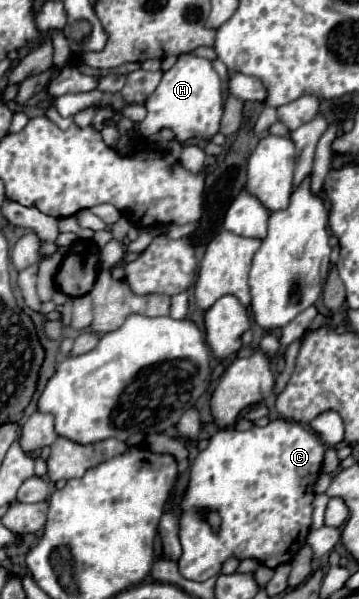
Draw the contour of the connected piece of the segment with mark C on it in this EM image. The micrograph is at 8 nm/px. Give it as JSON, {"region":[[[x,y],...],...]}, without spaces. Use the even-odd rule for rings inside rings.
{"region":[[[271,420],[267,426],[253,426],[245,432],[223,428],[211,436],[207,448],[199,452],[191,466],[189,484],[181,502],[181,546],[183,556],[179,560],[181,576],[197,582],[205,582],[221,572],[223,562],[229,556],[257,558],[269,568],[277,568],[283,562],[289,562],[297,550],[305,544],[311,526],[311,502],[313,502],[313,484],[319,478],[323,464],[325,446],[323,442],[307,428],[291,420]],[[199,510],[217,510],[221,516],[219,532],[213,532],[211,526],[199,518]]]}

